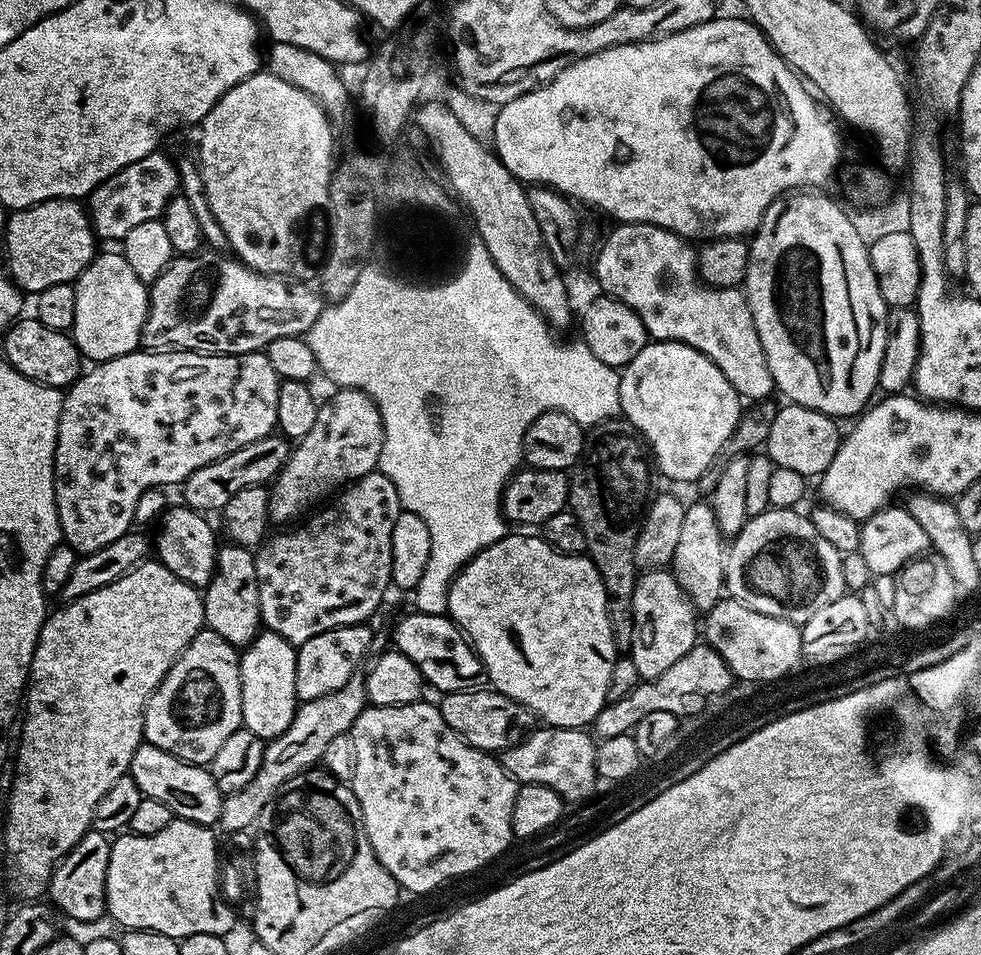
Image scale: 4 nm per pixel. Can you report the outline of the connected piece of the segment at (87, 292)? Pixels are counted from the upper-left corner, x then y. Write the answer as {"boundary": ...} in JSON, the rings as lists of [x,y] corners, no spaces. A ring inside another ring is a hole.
{"boundary":[[[119,251],[97,254],[74,281],[74,287],[74,322],[70,335],[85,361],[118,358],[141,347],[144,323],[148,320],[149,285],[143,284],[138,274],[130,270],[130,262]]]}

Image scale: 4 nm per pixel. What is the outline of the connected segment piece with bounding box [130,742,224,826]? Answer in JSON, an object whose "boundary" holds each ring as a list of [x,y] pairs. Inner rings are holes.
{"boundary":[[[141,742],[138,750],[134,750],[130,774],[134,782],[138,782],[138,790],[142,795],[154,798],[154,802],[162,802],[162,806],[170,806],[175,819],[209,826],[219,821],[224,796],[218,790],[211,771],[207,767],[188,764],[166,750],[158,750],[158,746]]]}

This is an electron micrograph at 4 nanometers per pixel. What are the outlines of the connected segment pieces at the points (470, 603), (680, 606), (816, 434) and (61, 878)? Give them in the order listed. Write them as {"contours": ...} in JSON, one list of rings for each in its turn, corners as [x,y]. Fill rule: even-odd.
{"contours":[[[[506,534],[498,542],[482,549],[469,564],[461,568],[460,574],[452,579],[452,585],[446,597],[446,612],[453,622],[460,627],[464,639],[471,644],[472,649],[483,662],[487,683],[506,698],[526,706],[533,717],[537,721],[542,720],[540,722],[543,722],[547,727],[587,729],[595,721],[598,713],[604,709],[604,705],[609,703],[610,670],[614,670],[614,662],[618,653],[612,633],[612,623],[608,617],[606,590],[602,586],[602,578],[598,574],[598,570],[587,555],[559,552],[540,534],[536,534],[536,536]]],[[[648,570],[637,579],[632,603],[632,651],[641,680],[666,674],[682,654],[698,642],[698,613],[675,576],[668,570]]],[[[791,402],[785,405],[785,408],[777,407],[766,443],[766,455],[771,458],[775,467],[795,470],[797,474],[809,478],[819,478],[826,470],[826,466],[834,462],[834,454],[838,454],[842,428],[840,432],[839,426],[836,425],[839,423],[825,412]]],[[[89,830],[59,860],[56,867],[52,869],[52,880],[48,884],[47,891],[47,895],[52,896],[51,903],[57,913],[65,912],[70,919],[77,920],[80,924],[88,924],[91,920],[98,919],[100,915],[102,917],[105,915],[106,866],[110,862],[111,849],[109,837],[105,833]]]]}

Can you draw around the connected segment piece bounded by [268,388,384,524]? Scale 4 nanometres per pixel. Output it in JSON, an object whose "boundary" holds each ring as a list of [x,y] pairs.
{"boundary":[[[342,388],[333,393],[325,404],[323,401],[319,405],[318,418],[310,434],[289,451],[287,462],[271,485],[268,515],[275,523],[277,520],[284,524],[300,515],[303,517],[311,504],[321,503],[319,500],[323,496],[377,471],[384,445],[384,427],[378,406],[356,388]]]}

